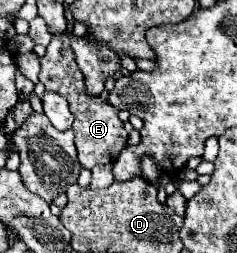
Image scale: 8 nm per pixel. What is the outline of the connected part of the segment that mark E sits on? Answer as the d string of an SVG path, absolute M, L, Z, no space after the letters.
M70 35L52 37L50 45L46 47L46 55L40 59L40 81L46 85L48 91L56 91L64 95L70 103L70 111L74 113L74 133L76 133L76 147L78 147L78 161L82 167L92 169L94 165L106 165L116 161L116 155L126 147L126 129L118 117L118 109L110 103L102 101L102 97L90 97L84 89L84 75L76 65L74 51L70 49Z

